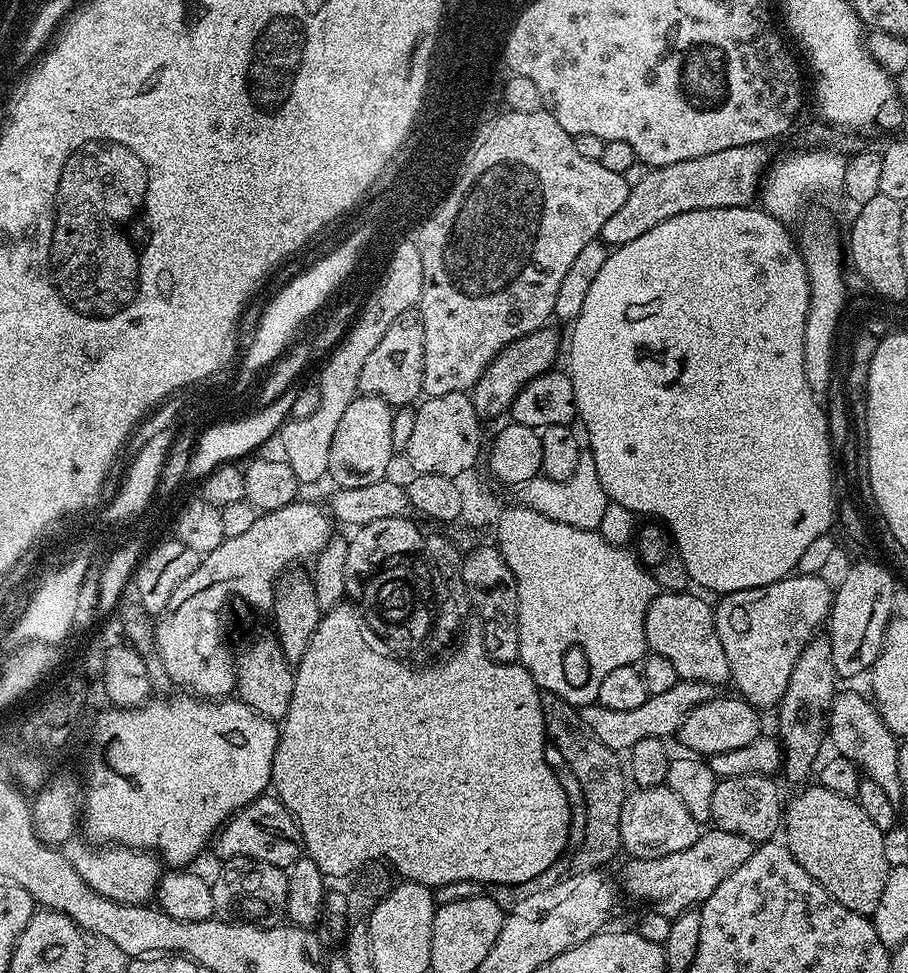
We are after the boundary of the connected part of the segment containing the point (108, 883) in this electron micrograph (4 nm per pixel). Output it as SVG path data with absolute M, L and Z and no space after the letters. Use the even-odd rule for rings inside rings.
M75 836L61 844L60 851L66 862L76 870L76 874L91 890L119 904L147 905L155 897L164 873L161 859L155 853L126 848L124 845L93 845Z

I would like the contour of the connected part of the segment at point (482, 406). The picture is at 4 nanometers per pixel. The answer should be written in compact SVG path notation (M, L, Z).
M545 326L526 334L520 340L515 340L504 351L499 352L492 359L492 365L482 374L480 381L470 389L472 404L478 415L481 418L500 416L503 412L505 415L511 409L518 390L522 390L522 386L526 382L530 382L535 376L549 371L555 365L552 363L556 360L556 351L559 348L561 351L562 340L560 344L559 334L552 329L552 326Z

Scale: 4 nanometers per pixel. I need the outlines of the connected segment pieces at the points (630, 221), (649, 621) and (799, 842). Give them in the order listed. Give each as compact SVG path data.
M759 144L730 146L726 150L714 150L714 154L702 154L702 158L649 168L642 182L629 187L628 197L626 202L622 202L622 207L610 218L606 218L606 226L602 226L599 239L609 246L619 246L634 242L634 238L646 234L646 230L654 230L658 222L674 218L674 214L711 208L749 207L757 199L765 171L770 164L766 149Z
M664 590L655 596L646 610L644 633L649 649L657 656L670 658L680 680L706 682L713 686L729 683L730 662L726 662L722 642L718 642L713 605L695 596L692 590Z
M804 786L792 801L787 801L782 812L782 840L790 854L810 874L828 896L833 896L846 910L871 918L878 910L878 898L882 898L882 886L890 861L884 845L885 833L870 822L866 810L853 798L842 798L834 790L819 786Z

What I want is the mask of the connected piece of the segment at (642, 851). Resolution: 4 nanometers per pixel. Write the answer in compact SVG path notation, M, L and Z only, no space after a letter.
M666 784L657 788L636 788L625 797L619 815L619 838L621 849L633 859L656 860L680 853L689 849L701 834L701 825Z

